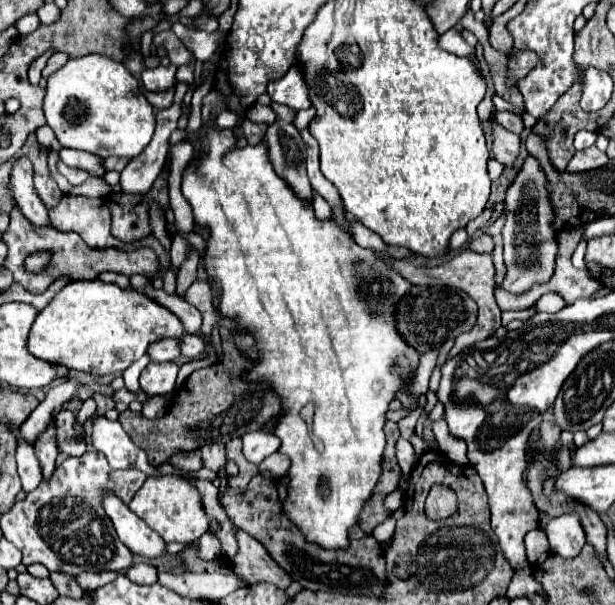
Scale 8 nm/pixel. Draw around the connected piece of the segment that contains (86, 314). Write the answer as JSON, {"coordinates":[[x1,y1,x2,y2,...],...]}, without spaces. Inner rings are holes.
{"coordinates":[[99,279,93,281,71,281,67,287,63,287,57,297,37,315,31,333,29,333,29,351,51,363,63,363,69,369,79,369,87,371,91,375,119,375,123,373,133,361,141,359,147,351,147,345,159,339,177,339,181,347,181,355,187,359,199,359,205,351,207,345,200,334,189,334,183,329,183,323,175,313,147,297,145,293,135,291,133,287,121,289,115,283,103,283]]}

